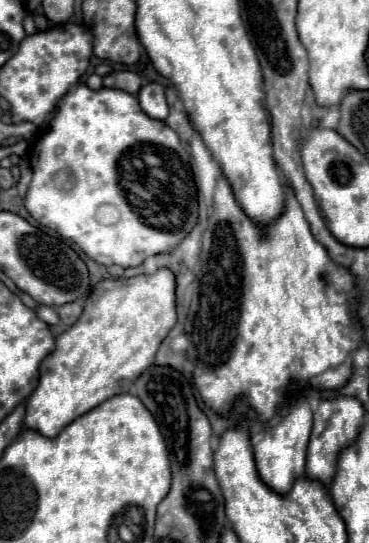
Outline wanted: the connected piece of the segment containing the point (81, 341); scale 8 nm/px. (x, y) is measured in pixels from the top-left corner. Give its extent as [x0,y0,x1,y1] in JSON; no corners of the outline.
[21,269,177,437]

